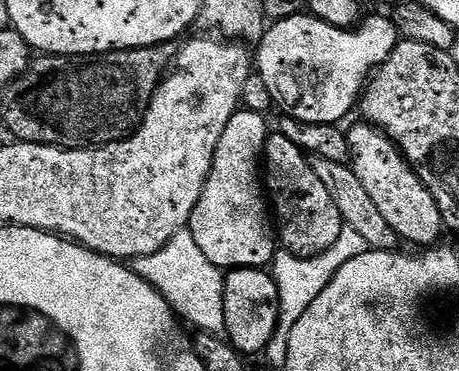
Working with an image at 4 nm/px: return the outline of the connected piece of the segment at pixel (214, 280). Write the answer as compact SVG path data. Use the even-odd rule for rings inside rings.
M190 230L176 233L164 249L133 260L132 270L170 302L175 315L183 322L194 325L194 329L203 334L219 336L225 332L223 268L214 267L212 261L200 253L200 245L196 245L196 237L192 237Z

